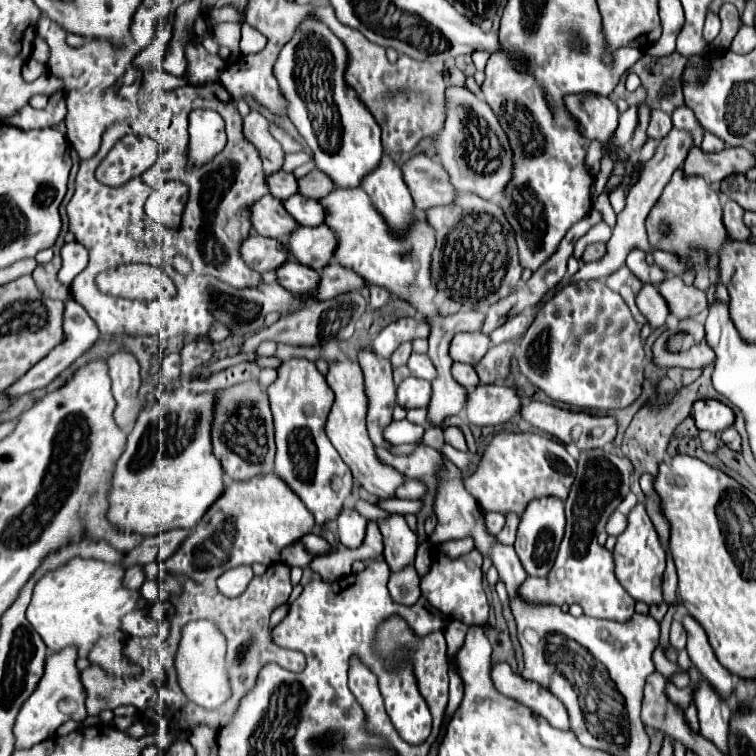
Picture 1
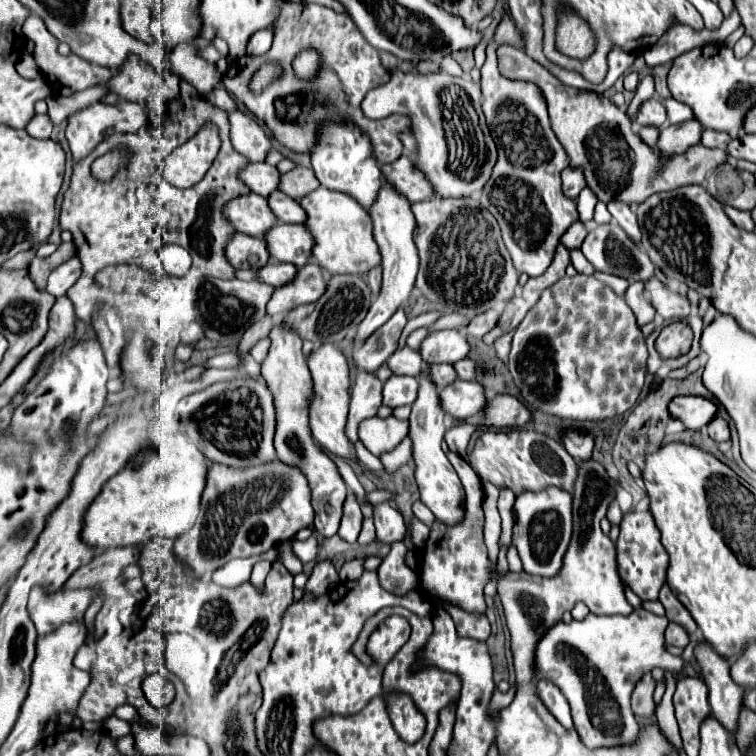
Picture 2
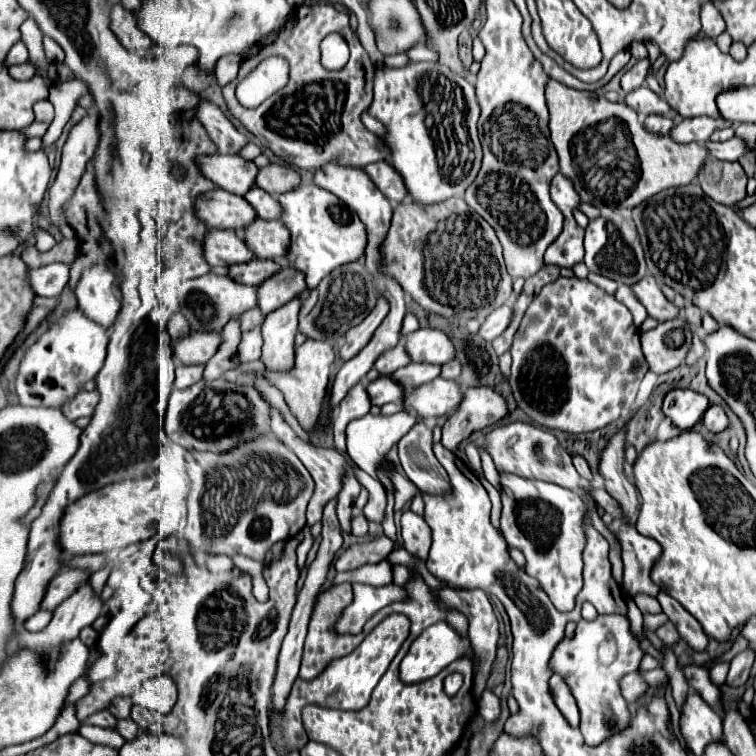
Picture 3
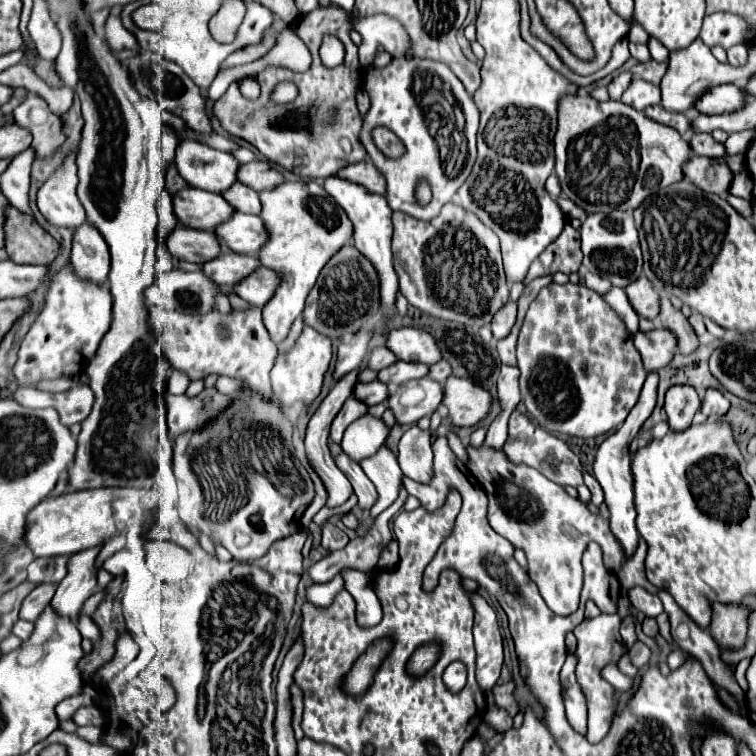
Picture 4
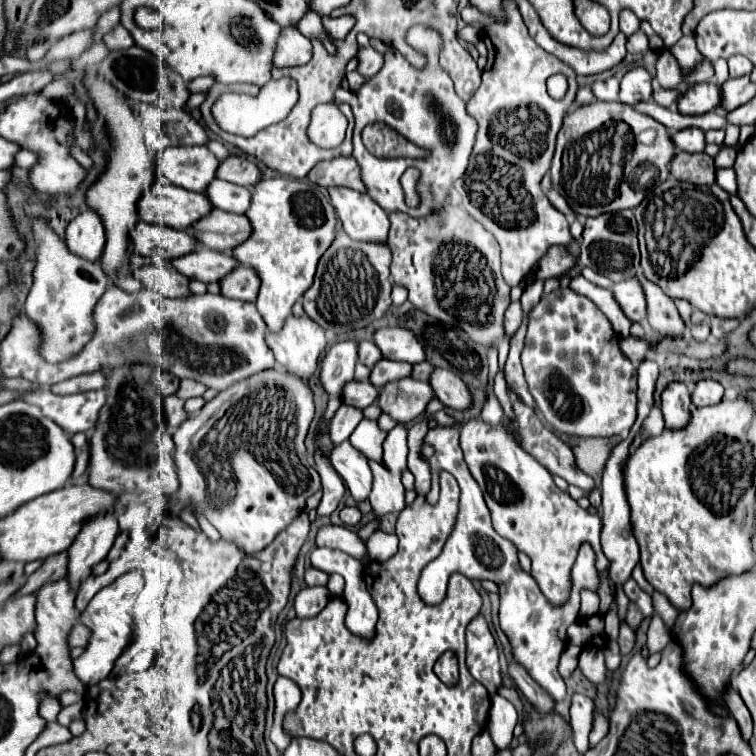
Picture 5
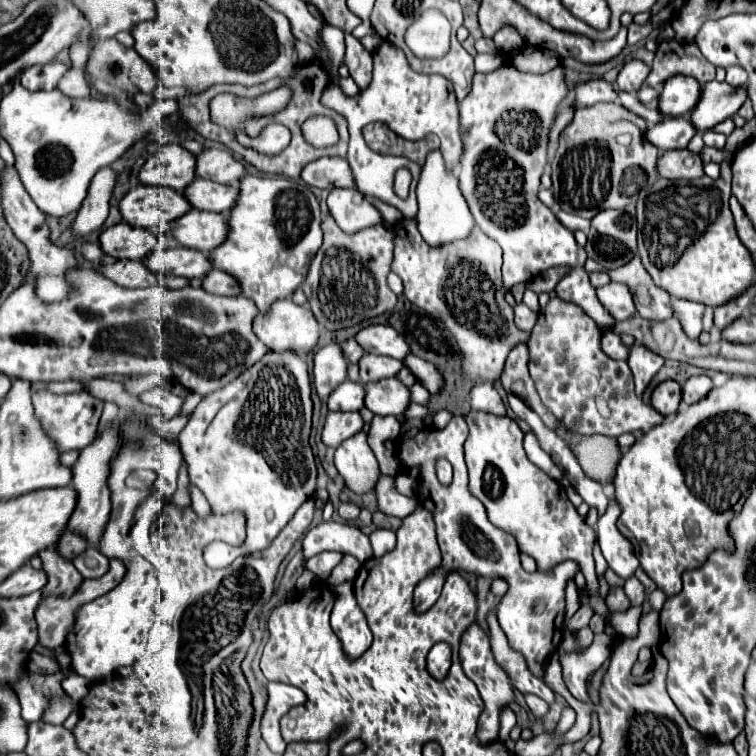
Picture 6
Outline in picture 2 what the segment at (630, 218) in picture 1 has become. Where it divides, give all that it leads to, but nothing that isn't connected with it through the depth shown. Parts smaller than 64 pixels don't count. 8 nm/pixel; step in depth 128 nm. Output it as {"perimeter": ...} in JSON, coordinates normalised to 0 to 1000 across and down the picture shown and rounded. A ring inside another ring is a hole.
{"perimeter":[[[910,159],[902,164],[892,164],[892,167],[886,164],[873,172],[868,196],[876,209],[889,209],[894,204],[905,204],[907,196],[923,190],[926,177],[929,177],[929,167],[923,159]]]}

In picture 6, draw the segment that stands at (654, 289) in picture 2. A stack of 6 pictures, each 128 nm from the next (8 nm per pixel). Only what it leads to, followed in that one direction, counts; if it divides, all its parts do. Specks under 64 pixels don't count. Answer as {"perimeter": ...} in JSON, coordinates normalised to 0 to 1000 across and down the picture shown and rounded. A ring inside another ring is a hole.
{"perimeter":[[[807,373],[791,384],[791,397],[815,423],[831,423],[831,418],[841,415],[841,405],[836,402],[836,389],[825,376]]]}

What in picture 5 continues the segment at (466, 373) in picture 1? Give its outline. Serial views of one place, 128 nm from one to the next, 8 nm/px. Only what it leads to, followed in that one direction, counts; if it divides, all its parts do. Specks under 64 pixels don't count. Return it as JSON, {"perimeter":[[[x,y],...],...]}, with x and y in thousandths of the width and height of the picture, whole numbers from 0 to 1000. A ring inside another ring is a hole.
{"perimeter":[[[503,476],[497,481],[497,487],[492,487],[489,495],[489,505],[500,513],[505,513],[508,508],[519,505],[519,503],[529,503],[529,500],[540,500],[545,495],[545,481],[540,479],[519,479],[519,476]]]}

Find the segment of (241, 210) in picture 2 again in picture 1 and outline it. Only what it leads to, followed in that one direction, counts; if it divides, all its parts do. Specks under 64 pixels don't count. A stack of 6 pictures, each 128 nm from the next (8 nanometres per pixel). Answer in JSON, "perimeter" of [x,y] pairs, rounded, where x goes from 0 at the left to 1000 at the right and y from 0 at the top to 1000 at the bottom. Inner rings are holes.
{"perimeter":[[[362,259],[344,262],[331,275],[333,302],[347,312],[378,320],[386,304],[394,302],[394,296],[392,291],[386,291],[386,286],[381,286],[381,278],[373,272],[373,265],[365,265]]]}

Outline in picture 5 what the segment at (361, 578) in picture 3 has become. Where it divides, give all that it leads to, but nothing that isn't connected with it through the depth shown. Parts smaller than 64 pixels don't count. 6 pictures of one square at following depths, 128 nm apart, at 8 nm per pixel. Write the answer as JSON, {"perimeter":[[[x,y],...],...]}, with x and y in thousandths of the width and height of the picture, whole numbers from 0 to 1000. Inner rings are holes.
{"perimeter":[[[405,775],[392,788],[389,807],[394,817],[413,817],[418,815],[418,810],[429,804],[429,799],[434,799],[434,794],[437,794],[437,783],[431,775]]]}

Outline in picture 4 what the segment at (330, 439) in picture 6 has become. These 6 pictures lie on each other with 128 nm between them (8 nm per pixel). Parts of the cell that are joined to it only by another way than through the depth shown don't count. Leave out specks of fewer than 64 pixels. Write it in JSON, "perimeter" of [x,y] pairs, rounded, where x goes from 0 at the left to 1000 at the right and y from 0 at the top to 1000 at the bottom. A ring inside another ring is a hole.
{"perimeter":[[[463,524],[463,526],[455,532],[452,542],[447,545],[447,550],[442,553],[442,558],[439,558],[437,582],[439,582],[439,585],[444,585],[444,587],[450,587],[450,582],[452,582],[452,574],[455,574],[458,563],[460,563],[460,561],[466,561],[468,556],[474,556],[476,550],[481,550],[484,545],[487,545],[487,537],[484,537],[481,532],[476,532],[471,524]]]}

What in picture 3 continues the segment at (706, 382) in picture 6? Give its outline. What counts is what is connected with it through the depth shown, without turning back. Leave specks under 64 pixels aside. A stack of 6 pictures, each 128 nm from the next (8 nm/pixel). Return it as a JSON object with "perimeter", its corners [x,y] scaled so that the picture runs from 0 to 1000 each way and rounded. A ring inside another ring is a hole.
{"perimeter":[[[942,534],[942,537],[934,542],[929,558],[931,558],[931,563],[934,563],[939,571],[955,571],[955,569],[960,569],[960,563],[963,563],[963,553],[960,553],[955,537],[947,537],[947,534]]]}

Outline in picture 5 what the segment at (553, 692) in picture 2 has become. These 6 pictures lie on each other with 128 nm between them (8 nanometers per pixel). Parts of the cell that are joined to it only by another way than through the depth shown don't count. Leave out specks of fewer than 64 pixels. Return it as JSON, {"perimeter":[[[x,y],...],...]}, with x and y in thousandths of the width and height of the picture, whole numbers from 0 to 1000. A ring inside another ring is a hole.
{"perimeter":[[[751,854],[751,857],[743,862],[741,881],[738,881],[738,889],[741,889],[743,897],[751,897],[751,894],[762,886],[762,881],[765,881],[765,868],[767,868],[767,862],[765,862],[762,854]],[[770,918],[757,921],[757,934],[754,934],[754,963],[757,963],[757,979],[762,984],[762,992],[772,997],[778,987],[778,971],[783,963],[783,942],[786,942],[786,929]]]}

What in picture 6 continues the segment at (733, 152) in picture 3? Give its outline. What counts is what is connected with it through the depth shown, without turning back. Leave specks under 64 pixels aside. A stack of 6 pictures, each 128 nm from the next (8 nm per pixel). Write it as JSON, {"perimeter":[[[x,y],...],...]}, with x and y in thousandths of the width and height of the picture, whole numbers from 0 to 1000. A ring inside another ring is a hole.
{"perimeter":[[[881,156],[876,164],[857,169],[854,183],[873,198],[899,198],[910,193],[918,177],[921,169],[915,169],[907,156]]]}

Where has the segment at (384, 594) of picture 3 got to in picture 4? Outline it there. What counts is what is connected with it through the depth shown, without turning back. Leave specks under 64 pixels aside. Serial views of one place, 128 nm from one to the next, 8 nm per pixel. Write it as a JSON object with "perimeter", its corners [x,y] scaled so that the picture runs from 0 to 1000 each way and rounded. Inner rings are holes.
{"perimeter":[[[452,754],[455,757],[455,778],[471,794],[471,823],[479,831],[489,831],[503,823],[505,799],[492,778],[492,767],[487,759],[474,754]]]}

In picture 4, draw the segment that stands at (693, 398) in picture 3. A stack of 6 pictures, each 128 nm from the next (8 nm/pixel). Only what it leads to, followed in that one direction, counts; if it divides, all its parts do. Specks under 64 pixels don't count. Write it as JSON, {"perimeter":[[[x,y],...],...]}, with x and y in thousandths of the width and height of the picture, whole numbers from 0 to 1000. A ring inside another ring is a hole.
{"perimeter":[[[889,511],[881,519],[878,542],[889,569],[907,569],[926,542],[926,524],[915,511]]]}

